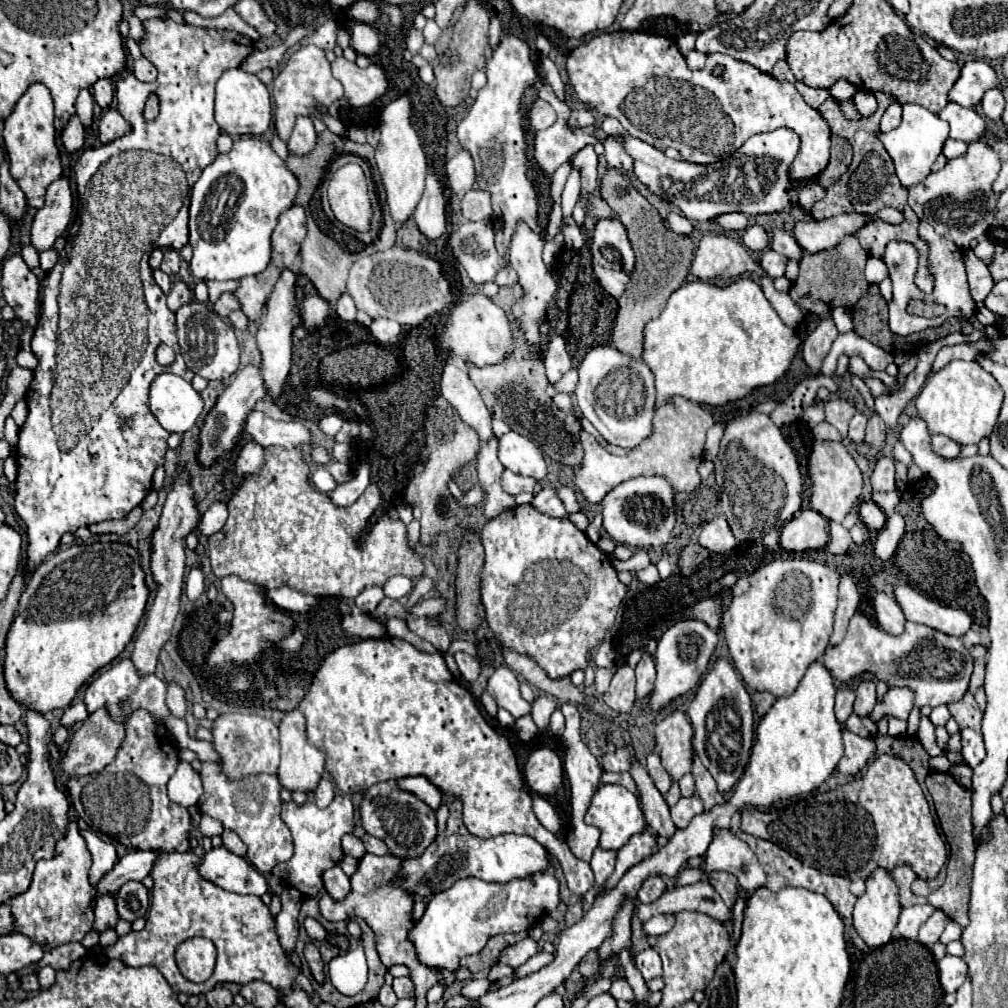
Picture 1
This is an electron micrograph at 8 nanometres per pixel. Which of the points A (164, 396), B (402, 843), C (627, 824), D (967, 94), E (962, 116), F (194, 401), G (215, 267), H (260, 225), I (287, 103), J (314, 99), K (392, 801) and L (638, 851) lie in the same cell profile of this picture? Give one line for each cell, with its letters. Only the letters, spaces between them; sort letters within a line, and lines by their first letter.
A F
B K
C
D
E
G H
I J
L

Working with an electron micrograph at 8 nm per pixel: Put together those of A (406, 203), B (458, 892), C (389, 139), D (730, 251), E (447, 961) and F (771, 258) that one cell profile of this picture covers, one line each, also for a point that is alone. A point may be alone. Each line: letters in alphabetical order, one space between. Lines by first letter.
A C
B E
D
F

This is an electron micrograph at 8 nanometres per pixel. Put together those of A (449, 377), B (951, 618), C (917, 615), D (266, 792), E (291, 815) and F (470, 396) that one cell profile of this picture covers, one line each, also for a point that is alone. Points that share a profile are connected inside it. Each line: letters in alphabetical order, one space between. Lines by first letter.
A F
B C
D
E

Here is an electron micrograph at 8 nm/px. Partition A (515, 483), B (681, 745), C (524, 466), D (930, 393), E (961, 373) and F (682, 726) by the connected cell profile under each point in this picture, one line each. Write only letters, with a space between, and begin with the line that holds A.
A
B F
C
D E

